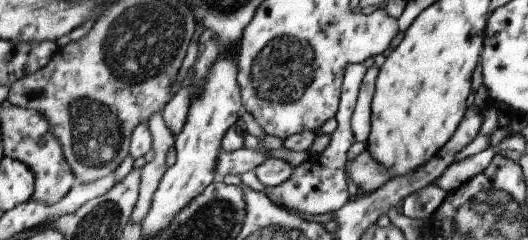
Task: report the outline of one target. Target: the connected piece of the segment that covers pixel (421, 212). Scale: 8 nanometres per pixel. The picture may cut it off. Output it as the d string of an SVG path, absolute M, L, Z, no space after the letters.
M435 184L420 188L408 194L401 202L403 216L411 220L427 220L433 211L443 202L447 192Z

